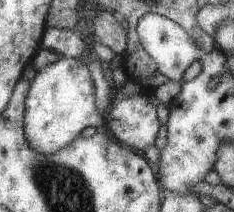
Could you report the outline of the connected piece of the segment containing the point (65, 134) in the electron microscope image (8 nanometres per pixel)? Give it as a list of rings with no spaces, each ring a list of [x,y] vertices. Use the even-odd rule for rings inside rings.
[[[62,57],[55,61],[54,64],[43,67],[36,73],[36,77],[31,81],[31,85],[25,98],[26,102],[26,137],[27,143],[43,155],[53,155],[60,149],[73,144],[80,132],[88,126],[100,129],[100,124],[106,122],[102,114],[96,108],[94,102],[94,82],[90,78],[90,72],[81,58]]]

